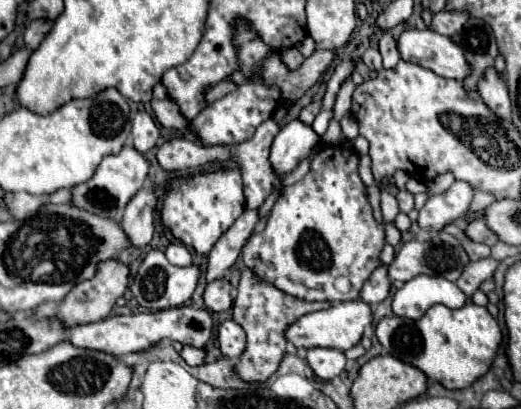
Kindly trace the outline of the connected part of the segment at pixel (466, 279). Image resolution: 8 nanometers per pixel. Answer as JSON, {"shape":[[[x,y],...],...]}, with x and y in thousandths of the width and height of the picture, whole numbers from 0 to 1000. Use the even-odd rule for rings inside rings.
{"shape":[[[923,633],[923,638],[900,643],[896,658],[885,667],[877,702],[896,721],[896,731],[904,731],[908,716],[923,702],[923,692],[946,677],[954,648],[958,648],[958,638],[950,638],[950,633]]]}

